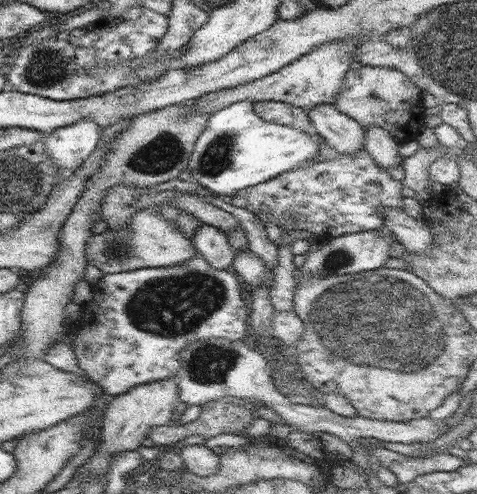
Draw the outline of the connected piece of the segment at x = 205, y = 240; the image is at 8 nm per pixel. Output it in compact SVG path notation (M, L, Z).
M200 224L196 235L192 238L194 247L198 254L204 256L208 261L208 264L212 265L212 268L218 268L218 270L227 270L232 267L235 254L233 247L229 244L227 234L221 232L219 228L210 224Z

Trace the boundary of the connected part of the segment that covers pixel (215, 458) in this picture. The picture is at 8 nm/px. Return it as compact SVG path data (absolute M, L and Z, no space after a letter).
M189 440L180 444L181 457L186 468L198 476L214 474L220 464L220 455L202 444L193 444Z

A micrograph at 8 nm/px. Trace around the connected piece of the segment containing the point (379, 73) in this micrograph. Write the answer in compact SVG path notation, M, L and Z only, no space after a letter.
M363 65L360 69L349 69L346 73L334 106L345 116L356 120L365 131L379 127L386 130L398 143L405 144L417 140L427 125L421 94L421 88L398 69Z

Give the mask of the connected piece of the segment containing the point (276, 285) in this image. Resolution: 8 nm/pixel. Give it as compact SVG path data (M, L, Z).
M292 244L278 248L278 266L274 267L270 300L276 311L294 310L294 291L296 291L296 265L292 262Z

